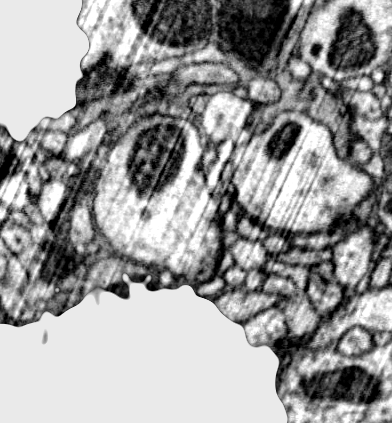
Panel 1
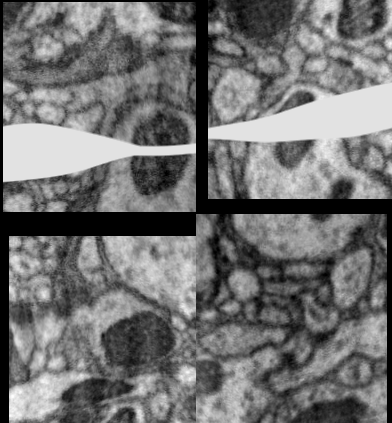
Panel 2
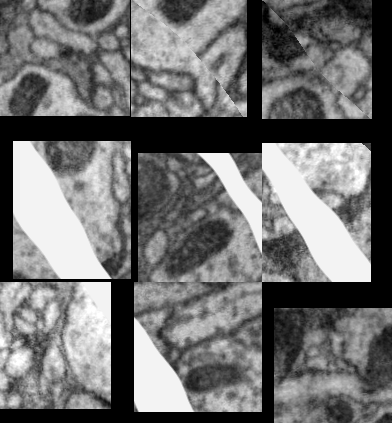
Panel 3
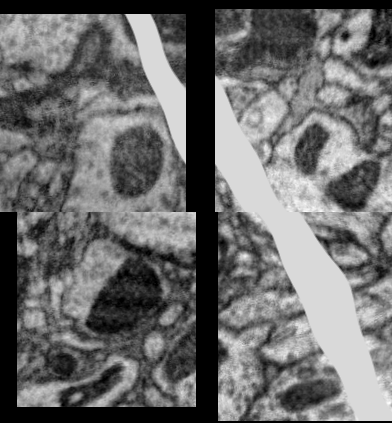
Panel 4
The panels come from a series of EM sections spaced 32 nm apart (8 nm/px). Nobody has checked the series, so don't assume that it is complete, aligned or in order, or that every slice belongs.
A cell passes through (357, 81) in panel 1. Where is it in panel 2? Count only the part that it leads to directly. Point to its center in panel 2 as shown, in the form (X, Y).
(374, 51)

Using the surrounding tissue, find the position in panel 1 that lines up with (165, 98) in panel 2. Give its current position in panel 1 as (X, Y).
(163, 108)

